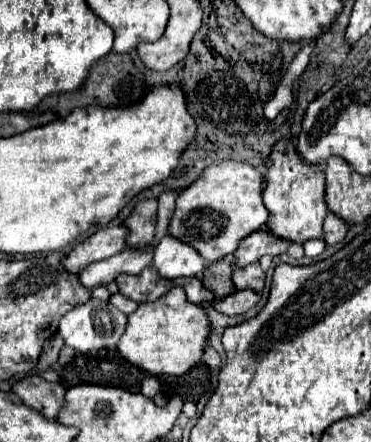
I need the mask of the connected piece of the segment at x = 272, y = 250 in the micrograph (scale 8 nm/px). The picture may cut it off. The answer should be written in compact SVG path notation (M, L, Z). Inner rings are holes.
M269 229L265 231L253 231L241 245L237 247L237 263L235 265L251 265L253 261L259 261L263 255L281 255L289 249L289 239L275 237Z

